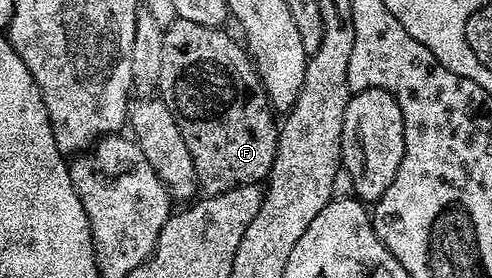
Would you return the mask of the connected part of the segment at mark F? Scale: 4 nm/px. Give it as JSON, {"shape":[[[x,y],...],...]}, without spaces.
{"shape":[[[178,19],[165,26],[156,88],[168,111],[172,111],[172,119],[176,119],[180,135],[184,135],[184,143],[188,143],[188,155],[192,155],[192,163],[196,167],[198,188],[206,195],[265,182],[278,150],[280,125],[262,89],[262,81],[254,70],[254,62],[245,48],[237,40],[234,42],[226,31],[222,27],[213,29],[200,23],[188,23],[188,19]]]}

